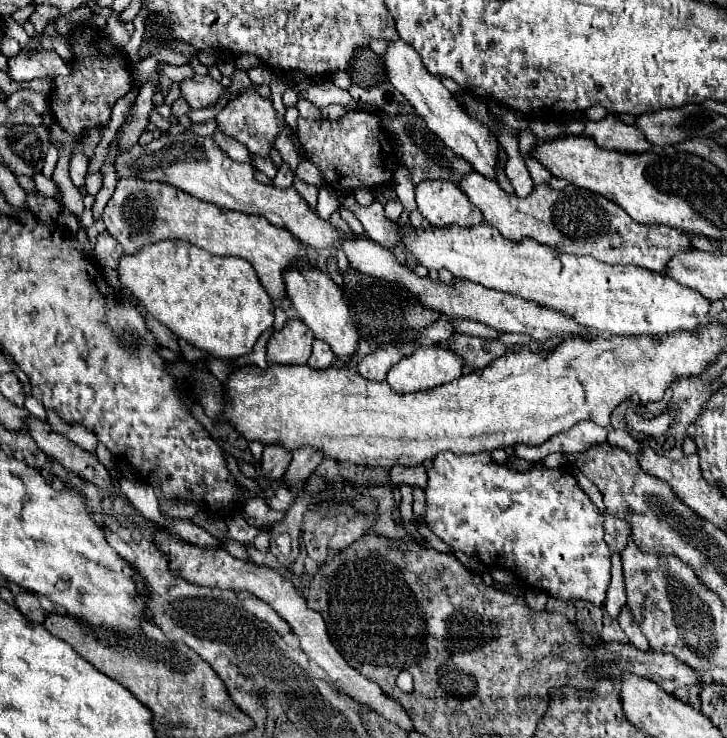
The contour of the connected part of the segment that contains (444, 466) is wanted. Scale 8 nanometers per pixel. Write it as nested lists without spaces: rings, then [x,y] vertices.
[[[445,451],[435,455],[433,467],[427,469],[425,525],[447,545],[469,553],[489,567],[493,567],[493,563],[505,565],[519,573],[517,577],[547,591],[551,597],[589,601],[597,607],[603,605],[611,581],[611,553],[603,541],[603,521],[603,513],[565,467],[529,469],[519,473],[493,463],[489,453],[455,455]]]

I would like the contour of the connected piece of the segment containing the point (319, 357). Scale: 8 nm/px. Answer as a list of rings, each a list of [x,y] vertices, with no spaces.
[[[315,339],[315,343],[313,343],[313,353],[311,353],[311,357],[309,357],[309,367],[321,371],[321,369],[331,367],[333,361],[335,361],[335,357],[333,357],[333,351],[329,349],[329,345],[327,345],[325,341]]]

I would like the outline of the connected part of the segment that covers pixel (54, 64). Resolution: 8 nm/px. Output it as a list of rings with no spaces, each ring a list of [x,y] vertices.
[[[21,51],[15,57],[9,57],[9,75],[13,81],[31,81],[35,77],[55,79],[59,75],[73,73],[73,67],[65,63],[55,51]]]

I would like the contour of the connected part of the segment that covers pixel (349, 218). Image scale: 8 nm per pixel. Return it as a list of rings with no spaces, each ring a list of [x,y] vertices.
[[[339,207],[339,213],[341,213],[341,219],[349,225],[349,229],[353,231],[355,234],[363,234],[366,235],[365,230],[360,223],[360,221],[349,211],[349,209],[345,209],[345,207]]]

